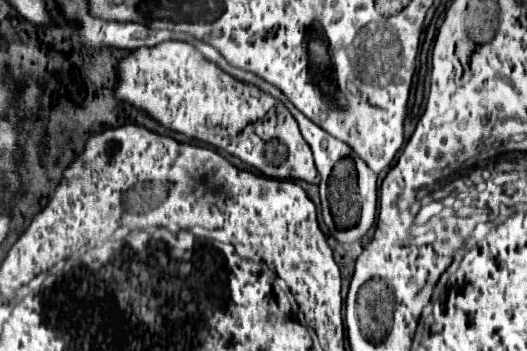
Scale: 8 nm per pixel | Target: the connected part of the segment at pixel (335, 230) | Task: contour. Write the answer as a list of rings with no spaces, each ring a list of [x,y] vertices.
[[[199,43],[197,51],[201,51],[201,55],[207,61],[217,63],[217,67],[225,69],[225,73],[229,73],[231,77],[235,77],[235,79],[239,79],[243,83],[253,83],[261,91],[265,91],[265,93],[269,93],[275,99],[281,99],[285,103],[285,107],[297,119],[297,123],[301,127],[301,135],[305,137],[305,141],[309,143],[309,147],[313,151],[315,167],[317,167],[317,171],[321,175],[321,183],[319,183],[321,213],[323,213],[323,221],[325,221],[329,233],[343,245],[351,245],[351,243],[361,241],[367,235],[367,231],[373,227],[373,223],[375,223],[375,213],[377,213],[377,175],[369,167],[365,167],[365,163],[351,151],[351,147],[347,147],[343,141],[331,137],[327,131],[323,131],[319,125],[315,125],[311,119],[307,119],[299,109],[295,109],[277,87],[271,87],[267,81],[259,79],[257,75],[251,75],[247,71],[239,71],[239,69],[231,67],[229,63],[225,63],[225,59],[213,47],[207,47],[207,45]]]

